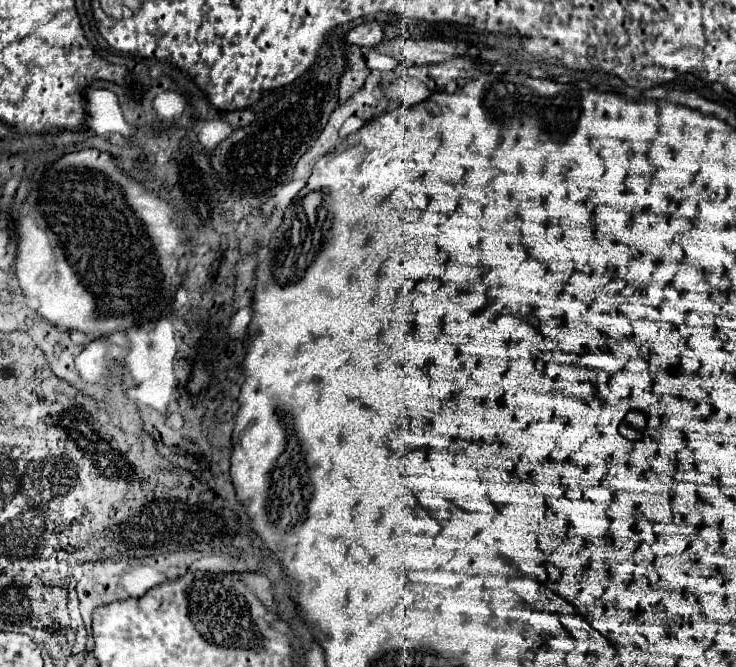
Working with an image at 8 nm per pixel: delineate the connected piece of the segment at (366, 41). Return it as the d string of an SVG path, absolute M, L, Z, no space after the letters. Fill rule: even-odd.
M365 22L365 24L351 28L343 40L349 44L355 44L355 46L373 48L383 40L383 28L379 22Z

